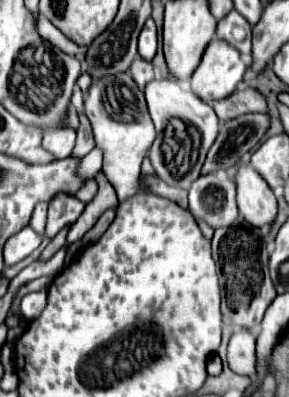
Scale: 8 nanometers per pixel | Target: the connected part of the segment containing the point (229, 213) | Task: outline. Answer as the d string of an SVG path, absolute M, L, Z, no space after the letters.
M215 172L215 174L205 174L199 176L191 188L189 188L189 212L195 218L205 220L213 230L223 228L225 224L235 224L239 218L237 212L237 202L235 202L235 184L225 172Z

